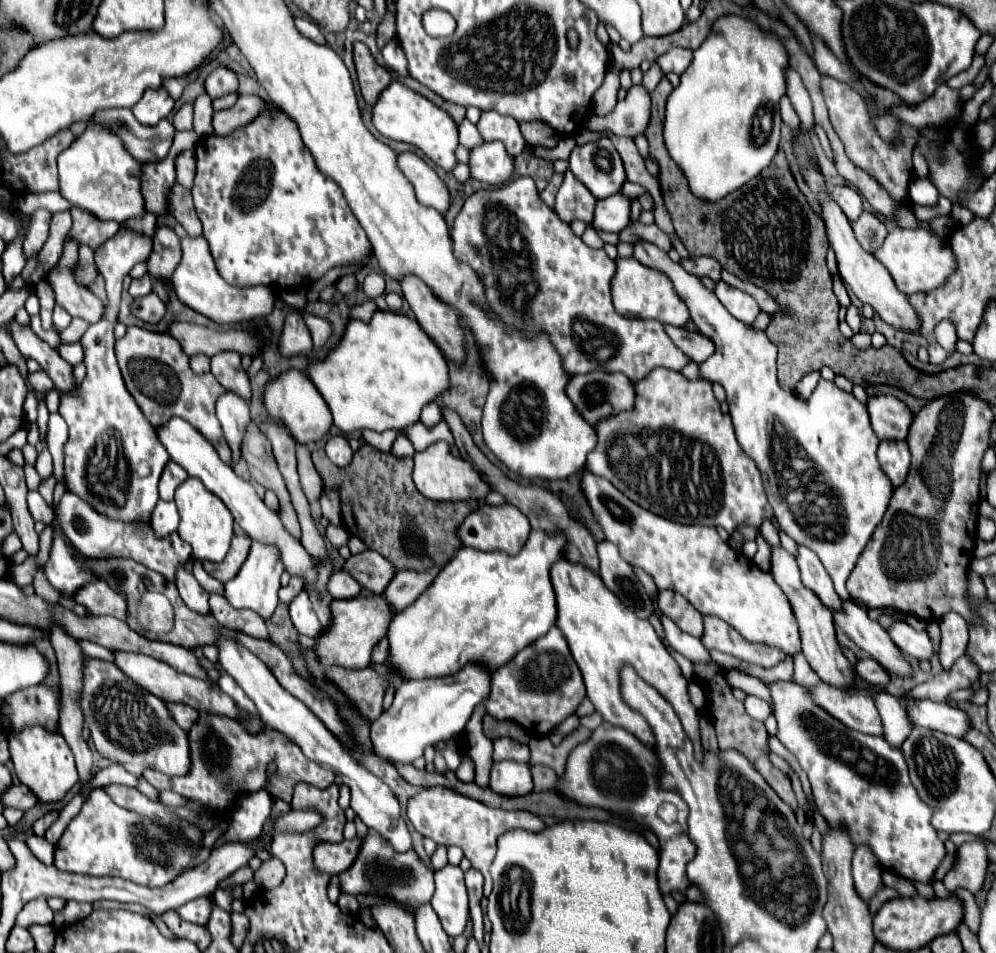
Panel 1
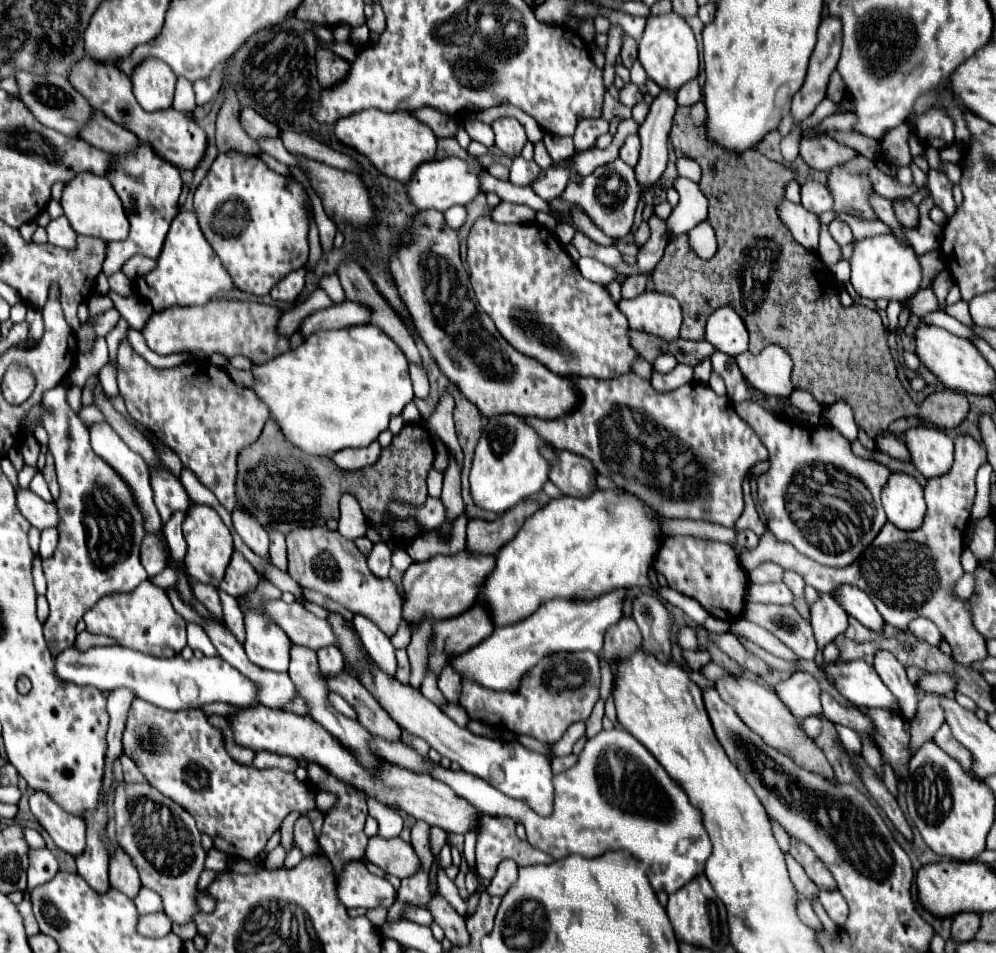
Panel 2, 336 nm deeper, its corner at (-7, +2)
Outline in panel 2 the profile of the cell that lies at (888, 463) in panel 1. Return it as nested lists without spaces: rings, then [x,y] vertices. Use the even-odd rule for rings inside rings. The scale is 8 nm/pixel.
[[[891,474],[883,494],[883,508],[887,512],[887,520],[905,532],[919,530],[925,518],[925,500],[923,488],[909,474]]]

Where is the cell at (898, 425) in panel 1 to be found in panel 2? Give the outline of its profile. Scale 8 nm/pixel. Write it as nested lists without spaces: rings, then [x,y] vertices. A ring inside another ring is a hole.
[[[919,426],[905,434],[905,444],[913,456],[913,464],[925,478],[943,476],[953,466],[953,440],[939,428]]]

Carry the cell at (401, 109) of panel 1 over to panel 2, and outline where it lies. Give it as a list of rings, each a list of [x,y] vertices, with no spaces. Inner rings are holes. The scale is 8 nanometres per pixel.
[[[377,108],[361,110],[347,118],[341,118],[335,124],[333,132],[341,144],[367,156],[371,160],[371,164],[383,176],[399,180],[399,182],[407,182],[419,164],[433,160],[435,148],[437,148],[437,136],[433,134],[433,130],[427,124],[419,122],[411,114],[401,114],[401,112],[385,114]]]

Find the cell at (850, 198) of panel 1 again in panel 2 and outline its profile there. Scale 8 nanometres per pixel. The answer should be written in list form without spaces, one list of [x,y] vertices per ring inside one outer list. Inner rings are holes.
[[[805,182],[801,184],[801,204],[813,214],[821,214],[833,208],[833,198],[829,198],[829,192],[819,182]]]

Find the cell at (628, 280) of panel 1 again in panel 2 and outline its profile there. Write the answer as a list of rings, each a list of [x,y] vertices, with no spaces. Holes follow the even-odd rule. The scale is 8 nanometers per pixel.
[[[643,292],[633,300],[621,300],[619,310],[627,316],[629,328],[675,342],[681,328],[681,306],[673,296]]]

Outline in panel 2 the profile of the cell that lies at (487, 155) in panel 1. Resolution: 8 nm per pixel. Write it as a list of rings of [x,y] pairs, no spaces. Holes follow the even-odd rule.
[[[443,158],[439,162],[435,162],[435,160],[425,162],[425,164],[417,166],[417,170],[413,172],[413,178],[405,184],[407,198],[417,210],[435,208],[439,212],[445,212],[447,208],[451,208],[455,204],[467,206],[481,192],[481,184],[479,184],[479,172],[481,170],[483,168],[479,164],[465,162],[459,158]]]

